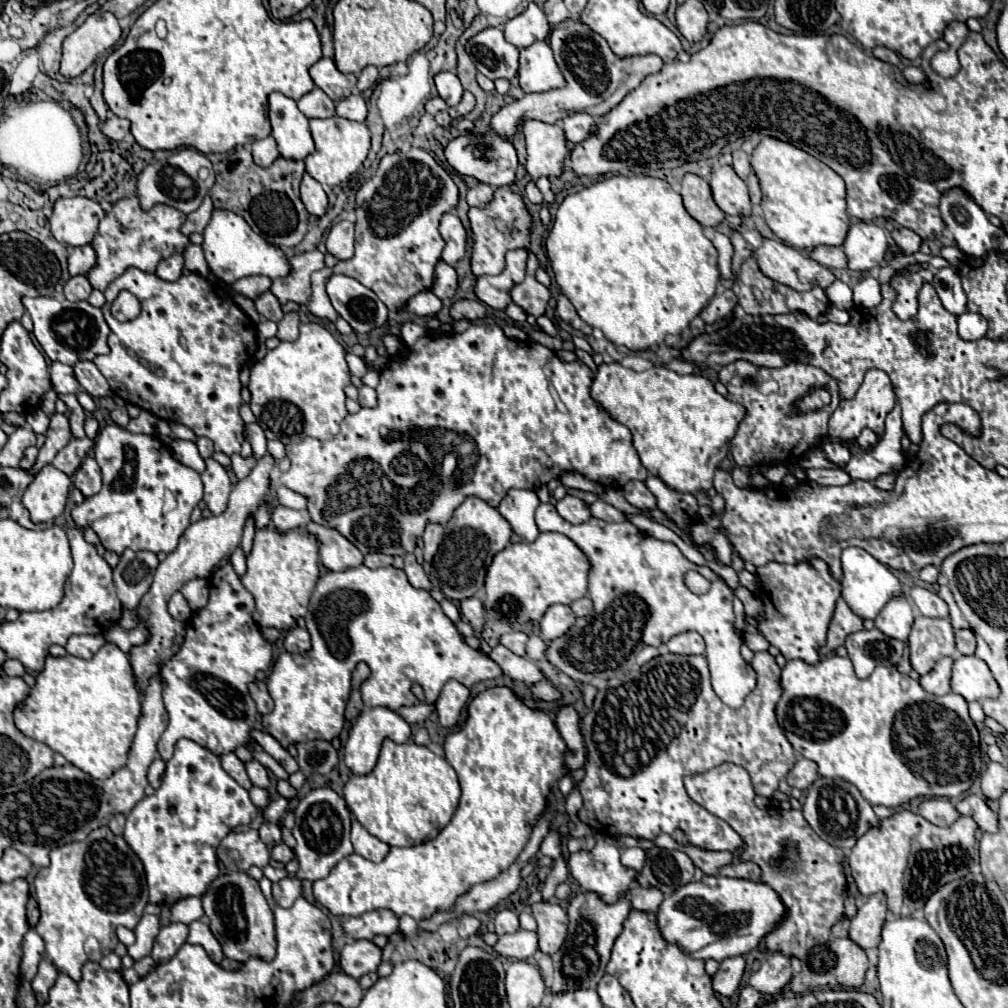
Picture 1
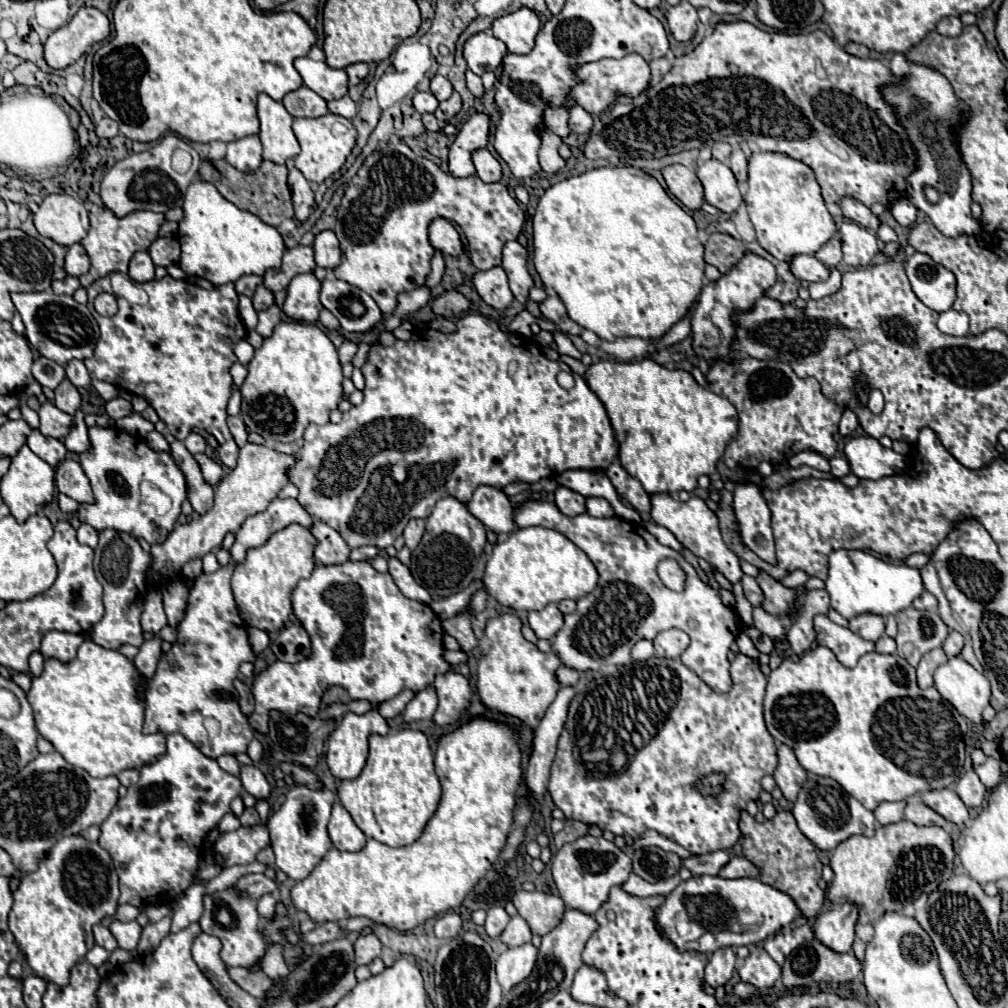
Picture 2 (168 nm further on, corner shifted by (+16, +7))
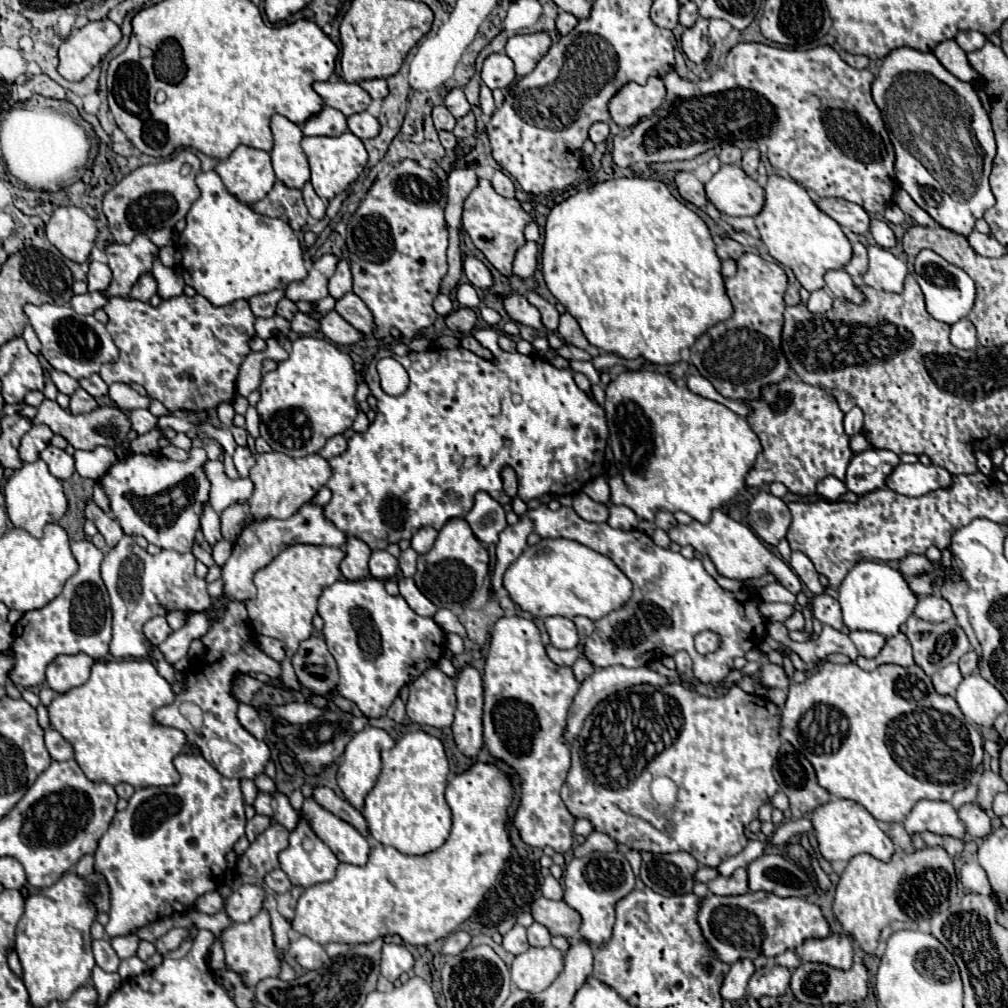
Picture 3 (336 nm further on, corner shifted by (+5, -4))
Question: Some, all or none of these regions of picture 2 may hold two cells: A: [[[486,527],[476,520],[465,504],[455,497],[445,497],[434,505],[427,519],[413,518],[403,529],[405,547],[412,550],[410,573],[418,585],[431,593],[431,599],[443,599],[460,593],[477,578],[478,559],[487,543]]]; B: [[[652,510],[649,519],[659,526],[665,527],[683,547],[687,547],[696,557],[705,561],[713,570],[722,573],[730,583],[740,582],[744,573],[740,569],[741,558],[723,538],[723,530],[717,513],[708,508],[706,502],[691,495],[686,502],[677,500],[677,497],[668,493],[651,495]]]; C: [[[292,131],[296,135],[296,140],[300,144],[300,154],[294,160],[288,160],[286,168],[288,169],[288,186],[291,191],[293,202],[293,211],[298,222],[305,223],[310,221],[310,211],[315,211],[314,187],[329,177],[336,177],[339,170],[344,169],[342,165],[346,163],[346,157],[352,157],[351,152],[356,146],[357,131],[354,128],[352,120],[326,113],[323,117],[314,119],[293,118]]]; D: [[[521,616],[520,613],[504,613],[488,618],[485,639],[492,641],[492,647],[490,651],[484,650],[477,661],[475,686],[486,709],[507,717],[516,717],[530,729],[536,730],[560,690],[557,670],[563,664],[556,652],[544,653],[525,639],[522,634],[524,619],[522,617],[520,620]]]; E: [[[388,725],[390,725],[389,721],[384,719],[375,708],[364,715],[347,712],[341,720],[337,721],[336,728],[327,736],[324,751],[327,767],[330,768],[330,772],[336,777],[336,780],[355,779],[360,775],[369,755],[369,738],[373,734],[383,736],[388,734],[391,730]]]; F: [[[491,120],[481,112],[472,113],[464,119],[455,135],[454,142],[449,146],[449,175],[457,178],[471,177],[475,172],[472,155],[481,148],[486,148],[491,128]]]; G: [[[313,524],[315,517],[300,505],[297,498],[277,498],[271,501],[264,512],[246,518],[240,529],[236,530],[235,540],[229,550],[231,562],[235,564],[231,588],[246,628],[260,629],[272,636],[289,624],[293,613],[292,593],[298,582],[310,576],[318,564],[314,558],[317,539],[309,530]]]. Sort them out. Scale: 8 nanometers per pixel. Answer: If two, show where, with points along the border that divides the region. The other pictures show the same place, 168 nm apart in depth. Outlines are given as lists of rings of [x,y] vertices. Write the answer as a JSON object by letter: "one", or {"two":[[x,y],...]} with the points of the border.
{"A":{"two":[[425,519],[424,534],[412,551]]},"B":"one","C":{"two":[[293,160],[293,164],[313,185]]},"D":"one","E":"one","F":"one","G":{"two":[[308,528],[302,524],[288,524],[263,544],[252,547],[243,561],[235,564]]}}

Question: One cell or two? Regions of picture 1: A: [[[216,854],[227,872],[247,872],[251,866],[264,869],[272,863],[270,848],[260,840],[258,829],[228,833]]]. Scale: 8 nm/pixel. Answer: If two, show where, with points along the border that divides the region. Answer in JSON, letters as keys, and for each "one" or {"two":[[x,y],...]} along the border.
{"A":"one"}

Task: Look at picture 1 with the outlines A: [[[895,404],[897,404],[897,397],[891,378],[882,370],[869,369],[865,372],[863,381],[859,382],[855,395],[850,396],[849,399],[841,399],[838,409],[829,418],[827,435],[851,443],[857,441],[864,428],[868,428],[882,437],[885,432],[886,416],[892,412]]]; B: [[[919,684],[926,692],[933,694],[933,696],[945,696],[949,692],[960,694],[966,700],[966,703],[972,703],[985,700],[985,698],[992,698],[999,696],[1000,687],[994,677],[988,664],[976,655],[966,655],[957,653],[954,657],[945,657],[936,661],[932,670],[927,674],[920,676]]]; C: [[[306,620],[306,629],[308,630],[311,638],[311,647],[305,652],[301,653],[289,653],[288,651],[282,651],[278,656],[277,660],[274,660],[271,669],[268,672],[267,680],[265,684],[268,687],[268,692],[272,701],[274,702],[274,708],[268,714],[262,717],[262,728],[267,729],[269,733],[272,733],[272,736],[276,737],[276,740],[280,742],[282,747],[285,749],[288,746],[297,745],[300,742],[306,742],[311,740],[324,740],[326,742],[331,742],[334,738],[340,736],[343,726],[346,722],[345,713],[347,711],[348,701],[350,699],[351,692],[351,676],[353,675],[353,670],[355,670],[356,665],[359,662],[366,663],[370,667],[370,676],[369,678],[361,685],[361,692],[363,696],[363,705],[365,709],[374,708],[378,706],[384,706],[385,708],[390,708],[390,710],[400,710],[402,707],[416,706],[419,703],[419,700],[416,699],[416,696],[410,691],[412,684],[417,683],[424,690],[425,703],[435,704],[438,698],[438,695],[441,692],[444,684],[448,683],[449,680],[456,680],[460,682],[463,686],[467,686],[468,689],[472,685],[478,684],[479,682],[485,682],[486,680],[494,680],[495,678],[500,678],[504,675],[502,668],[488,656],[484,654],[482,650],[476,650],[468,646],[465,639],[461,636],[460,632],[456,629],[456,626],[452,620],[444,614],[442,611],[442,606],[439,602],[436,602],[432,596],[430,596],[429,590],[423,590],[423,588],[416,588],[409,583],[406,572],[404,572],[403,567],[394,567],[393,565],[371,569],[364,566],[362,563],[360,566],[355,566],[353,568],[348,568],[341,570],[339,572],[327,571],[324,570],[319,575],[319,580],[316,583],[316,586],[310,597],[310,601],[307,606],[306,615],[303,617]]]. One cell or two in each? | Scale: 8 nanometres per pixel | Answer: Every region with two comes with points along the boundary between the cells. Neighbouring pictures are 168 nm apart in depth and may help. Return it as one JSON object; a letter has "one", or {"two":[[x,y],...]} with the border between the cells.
{"A":"one","B":{"two":[[953,657],[950,668],[951,691]]},"C":"one"}

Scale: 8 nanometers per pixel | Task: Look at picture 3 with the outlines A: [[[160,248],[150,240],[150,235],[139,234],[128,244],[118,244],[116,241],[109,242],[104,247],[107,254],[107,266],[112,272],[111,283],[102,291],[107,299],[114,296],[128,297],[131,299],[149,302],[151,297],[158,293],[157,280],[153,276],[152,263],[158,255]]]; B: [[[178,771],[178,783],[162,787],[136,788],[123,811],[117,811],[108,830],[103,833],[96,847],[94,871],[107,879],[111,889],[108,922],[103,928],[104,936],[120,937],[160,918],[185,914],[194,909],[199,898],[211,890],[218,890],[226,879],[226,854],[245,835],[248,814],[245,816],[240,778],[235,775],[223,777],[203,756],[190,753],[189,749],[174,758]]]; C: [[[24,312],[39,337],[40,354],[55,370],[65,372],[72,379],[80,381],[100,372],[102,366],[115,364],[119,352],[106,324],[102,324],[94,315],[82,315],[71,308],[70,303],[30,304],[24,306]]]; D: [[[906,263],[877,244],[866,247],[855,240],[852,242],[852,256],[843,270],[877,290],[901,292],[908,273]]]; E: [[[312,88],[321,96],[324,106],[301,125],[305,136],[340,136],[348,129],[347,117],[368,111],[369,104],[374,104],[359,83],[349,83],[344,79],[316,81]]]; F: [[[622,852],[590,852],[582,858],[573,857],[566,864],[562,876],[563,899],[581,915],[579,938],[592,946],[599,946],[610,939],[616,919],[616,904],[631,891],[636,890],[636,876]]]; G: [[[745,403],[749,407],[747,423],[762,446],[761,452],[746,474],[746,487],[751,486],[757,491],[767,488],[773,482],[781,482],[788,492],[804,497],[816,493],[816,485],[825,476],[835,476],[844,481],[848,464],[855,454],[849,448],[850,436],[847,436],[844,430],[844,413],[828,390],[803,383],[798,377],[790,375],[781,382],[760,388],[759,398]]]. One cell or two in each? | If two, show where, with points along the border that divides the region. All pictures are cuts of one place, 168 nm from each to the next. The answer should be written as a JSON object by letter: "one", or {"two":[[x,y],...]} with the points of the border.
{"A":{"two":[[151,271],[145,271],[138,278],[128,291],[128,296]]},"B":"one","C":"one","D":{"two":[[866,247],[867,265],[860,279]]},"E":{"two":[[324,105],[330,105],[338,109],[346,117]]},"F":"one","G":"one"}

